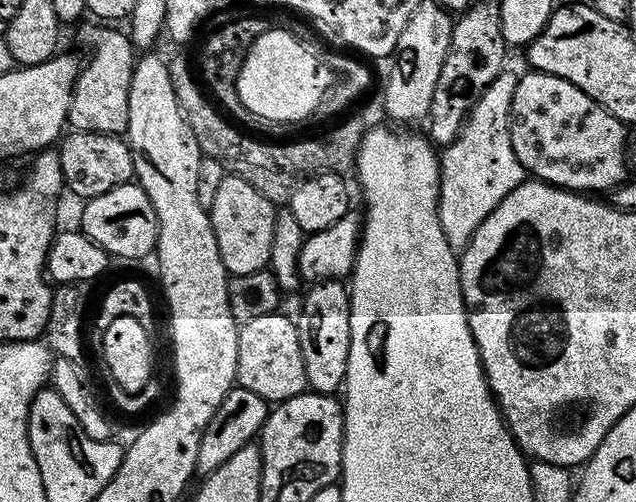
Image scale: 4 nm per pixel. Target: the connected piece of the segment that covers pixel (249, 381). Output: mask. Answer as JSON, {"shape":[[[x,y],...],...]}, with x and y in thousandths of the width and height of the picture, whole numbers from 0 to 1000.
{"shape":[[[437,620],[395,635],[373,659],[373,755],[371,765],[388,779],[401,779],[425,803],[450,799],[481,781],[476,699],[470,699],[467,641],[459,629],[447,631]]]}

